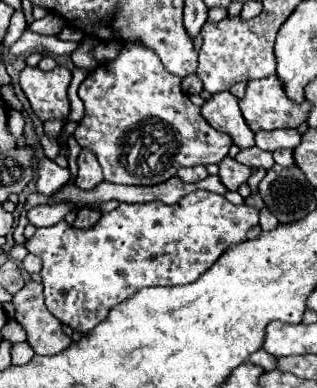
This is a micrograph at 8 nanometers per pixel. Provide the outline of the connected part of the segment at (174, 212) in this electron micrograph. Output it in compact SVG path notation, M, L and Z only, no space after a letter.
M197 190L179 200L173 206L161 202L145 204L119 204L113 212L101 216L101 220L87 232L79 232L69 226L65 220L41 228L33 234L25 248L43 260L43 286L45 286L45 304L51 314L55 314L63 324L87 336L99 322L107 318L113 306L131 298L145 286L175 286L195 282L207 268L211 268L217 258L237 242L245 240L247 230L259 224L259 212L247 204L231 204L225 196Z

